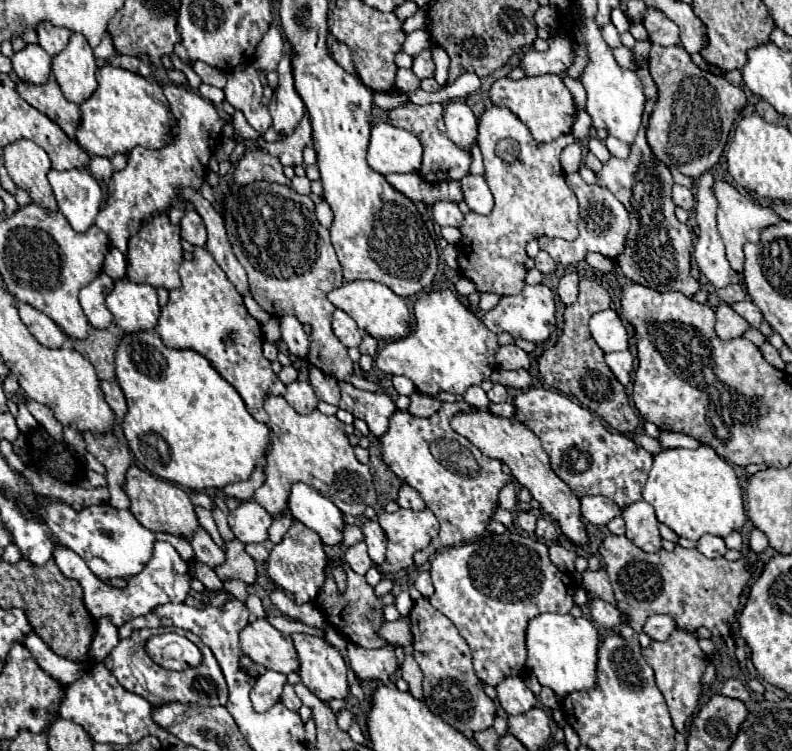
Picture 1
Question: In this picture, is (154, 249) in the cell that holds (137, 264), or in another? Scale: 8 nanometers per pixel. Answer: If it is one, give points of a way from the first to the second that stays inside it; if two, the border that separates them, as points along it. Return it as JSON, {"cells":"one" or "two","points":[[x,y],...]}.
{"cells":"one","points":[[151,262]]}

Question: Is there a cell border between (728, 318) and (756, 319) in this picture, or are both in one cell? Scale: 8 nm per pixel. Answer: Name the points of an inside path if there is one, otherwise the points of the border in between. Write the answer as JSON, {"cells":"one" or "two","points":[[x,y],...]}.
{"cells":"two","points":[[732,306],[738,315],[741,315],[750,323],[751,328]]}

